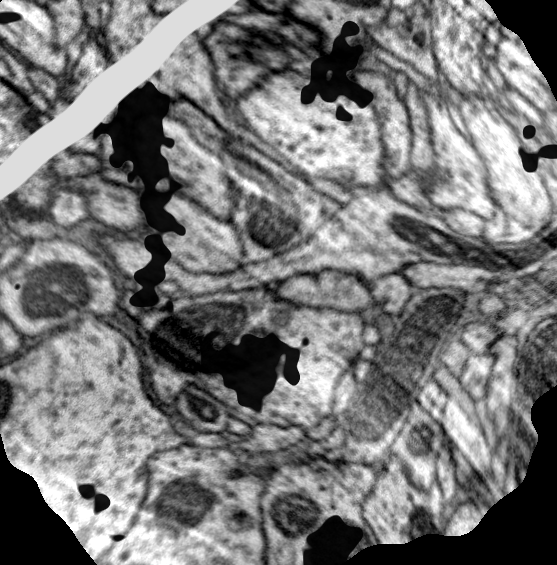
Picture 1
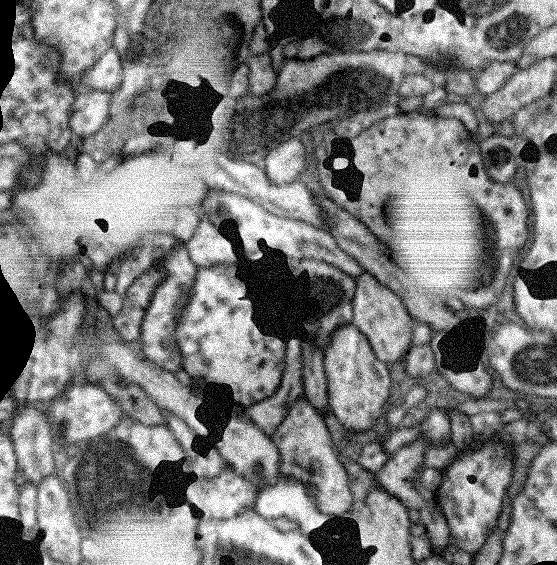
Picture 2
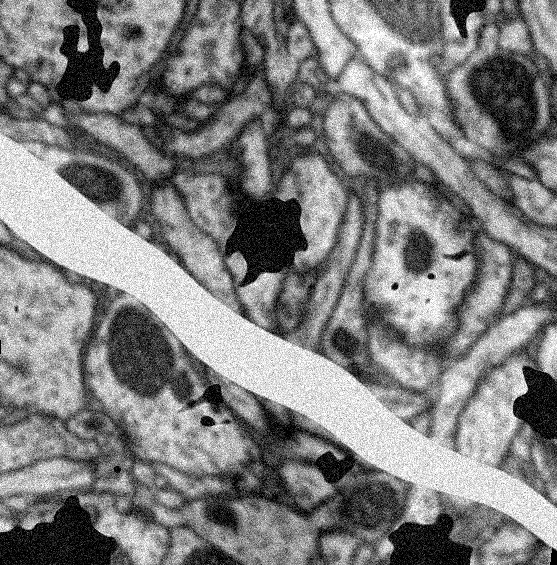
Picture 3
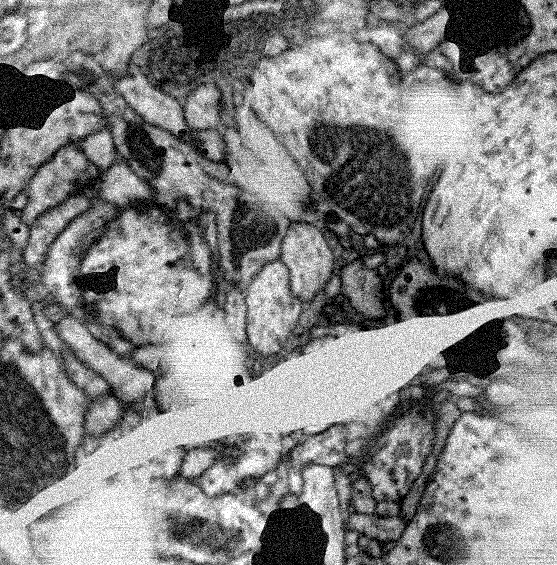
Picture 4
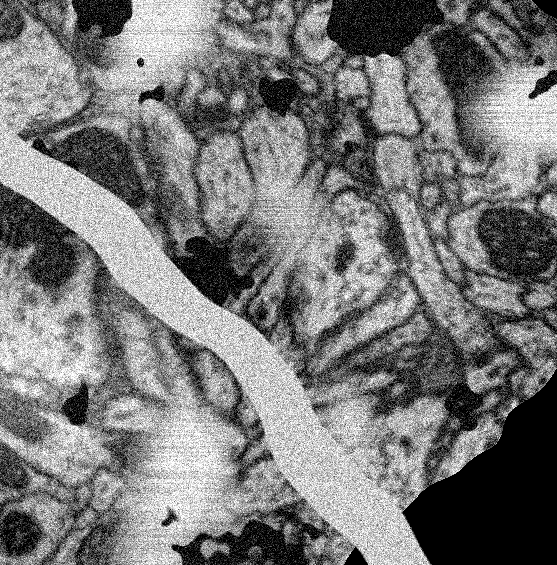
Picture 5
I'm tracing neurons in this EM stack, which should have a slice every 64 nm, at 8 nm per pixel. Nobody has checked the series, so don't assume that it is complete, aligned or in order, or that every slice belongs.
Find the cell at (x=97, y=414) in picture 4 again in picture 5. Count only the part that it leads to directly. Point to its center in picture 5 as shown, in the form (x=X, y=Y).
(x=430, y=193)

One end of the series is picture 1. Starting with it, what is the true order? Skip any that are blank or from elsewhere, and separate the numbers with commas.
1, 4, 2, 5, 3

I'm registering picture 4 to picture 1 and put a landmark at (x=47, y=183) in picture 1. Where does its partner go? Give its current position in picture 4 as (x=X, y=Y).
(x=392, y=409)

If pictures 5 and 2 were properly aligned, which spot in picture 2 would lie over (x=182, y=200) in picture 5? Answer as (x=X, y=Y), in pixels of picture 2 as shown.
(x=392, y=271)

